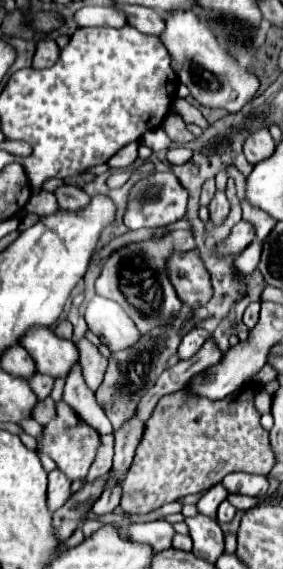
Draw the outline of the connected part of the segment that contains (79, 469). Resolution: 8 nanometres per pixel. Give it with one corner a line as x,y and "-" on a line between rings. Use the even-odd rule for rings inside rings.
58,402
56,412
58,412
58,416
44,426
44,430
38,438
38,448
44,454
48,454
70,480
86,478
88,468
94,462
96,448
100,446
100,434
94,428
90,428
72,408
68,408
66,402

